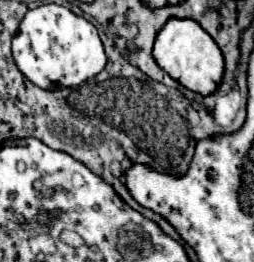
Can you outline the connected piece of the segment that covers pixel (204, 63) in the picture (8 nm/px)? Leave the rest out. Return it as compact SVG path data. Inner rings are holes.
M171 18L163 26L163 30L157 34L153 58L181 86L185 86L201 96L213 94L223 80L223 72L225 72L223 54L221 54L219 46L215 46L215 40L195 20Z

